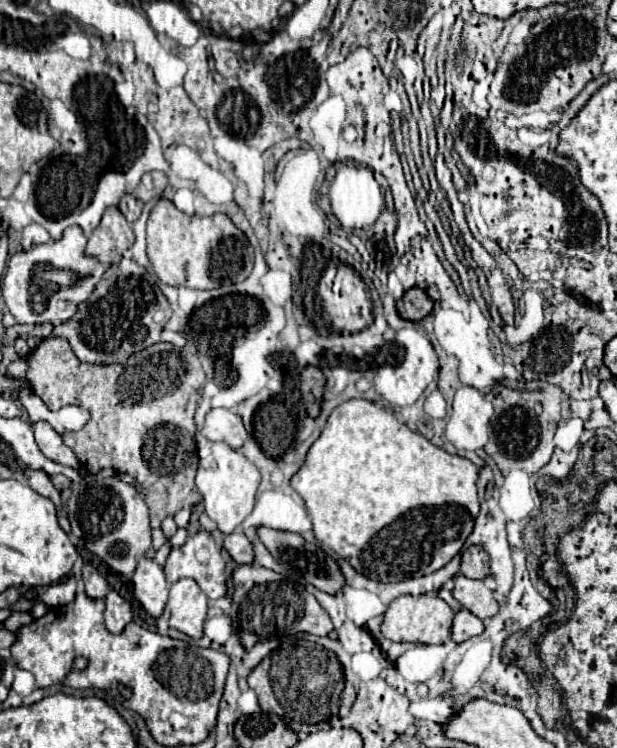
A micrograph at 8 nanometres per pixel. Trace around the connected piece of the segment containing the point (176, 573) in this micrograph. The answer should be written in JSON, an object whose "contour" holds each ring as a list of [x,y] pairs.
{"contour":[[[205,530],[189,536],[187,542],[179,548],[171,548],[171,554],[165,564],[165,578],[167,582],[177,582],[179,578],[193,578],[201,590],[211,600],[219,600],[227,594],[227,576],[225,576],[225,560],[221,558],[221,550],[217,548],[213,536]]]}

